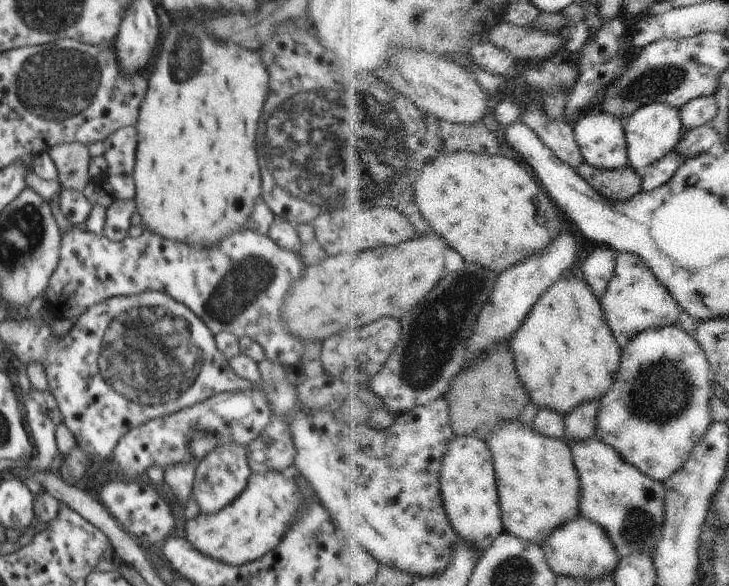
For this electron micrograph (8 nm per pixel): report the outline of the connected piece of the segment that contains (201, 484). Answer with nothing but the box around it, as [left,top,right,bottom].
[192,444,251,516]

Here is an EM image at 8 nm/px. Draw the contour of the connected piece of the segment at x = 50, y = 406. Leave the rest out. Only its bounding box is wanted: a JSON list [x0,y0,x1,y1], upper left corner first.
[23,388,63,471]

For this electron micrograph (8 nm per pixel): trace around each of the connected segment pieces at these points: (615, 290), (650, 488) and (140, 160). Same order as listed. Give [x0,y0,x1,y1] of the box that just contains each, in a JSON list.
[[601,252,684,349],[570,435,666,559],[133,20,270,248]]

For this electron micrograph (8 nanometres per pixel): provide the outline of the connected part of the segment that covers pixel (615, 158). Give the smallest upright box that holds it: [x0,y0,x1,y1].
[575,111,630,170]

